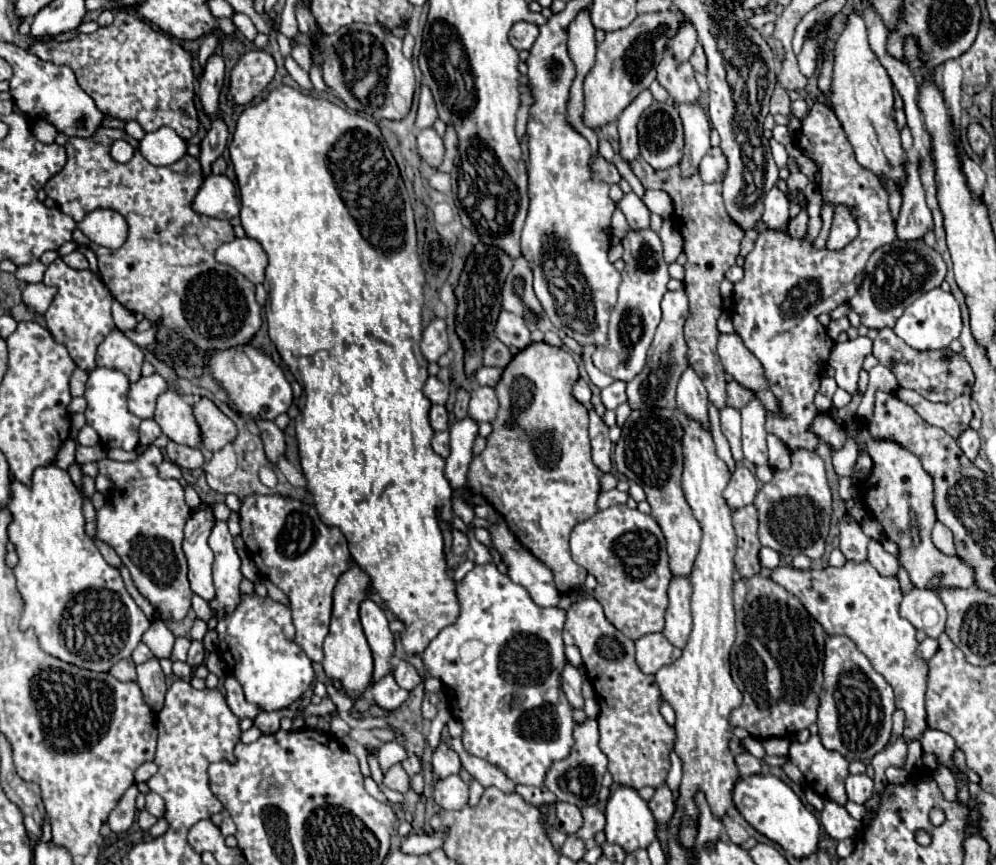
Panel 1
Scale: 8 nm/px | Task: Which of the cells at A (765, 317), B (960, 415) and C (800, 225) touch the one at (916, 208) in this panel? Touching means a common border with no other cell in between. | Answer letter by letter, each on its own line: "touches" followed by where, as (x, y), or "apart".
A: touches (895, 229)
B: apart
C: apart

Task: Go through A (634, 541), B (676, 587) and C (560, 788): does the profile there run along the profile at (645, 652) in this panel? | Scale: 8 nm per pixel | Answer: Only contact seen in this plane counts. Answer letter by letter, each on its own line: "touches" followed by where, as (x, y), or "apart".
A: touches (647, 633)
B: touches (670, 641)
C: apart

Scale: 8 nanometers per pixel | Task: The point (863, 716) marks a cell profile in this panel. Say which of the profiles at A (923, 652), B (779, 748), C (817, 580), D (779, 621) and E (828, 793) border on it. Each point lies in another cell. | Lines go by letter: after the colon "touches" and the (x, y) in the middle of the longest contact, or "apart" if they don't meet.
A: apart
B: apart
C: touches (870, 663)
D: touches (822, 680)
E: touches (832, 751)

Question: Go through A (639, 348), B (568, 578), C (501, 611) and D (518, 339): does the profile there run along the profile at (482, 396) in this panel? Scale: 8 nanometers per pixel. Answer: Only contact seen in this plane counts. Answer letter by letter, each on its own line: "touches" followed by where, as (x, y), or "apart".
A: apart
B: touches (498, 405)
C: apart
D: apart

